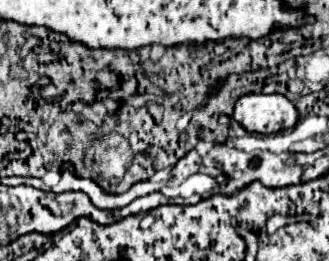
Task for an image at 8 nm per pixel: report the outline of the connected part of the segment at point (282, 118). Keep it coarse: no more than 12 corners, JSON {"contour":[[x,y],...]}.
{"contour":[[244,95],[234,119],[250,133],[278,133],[298,123],[292,101]]}

